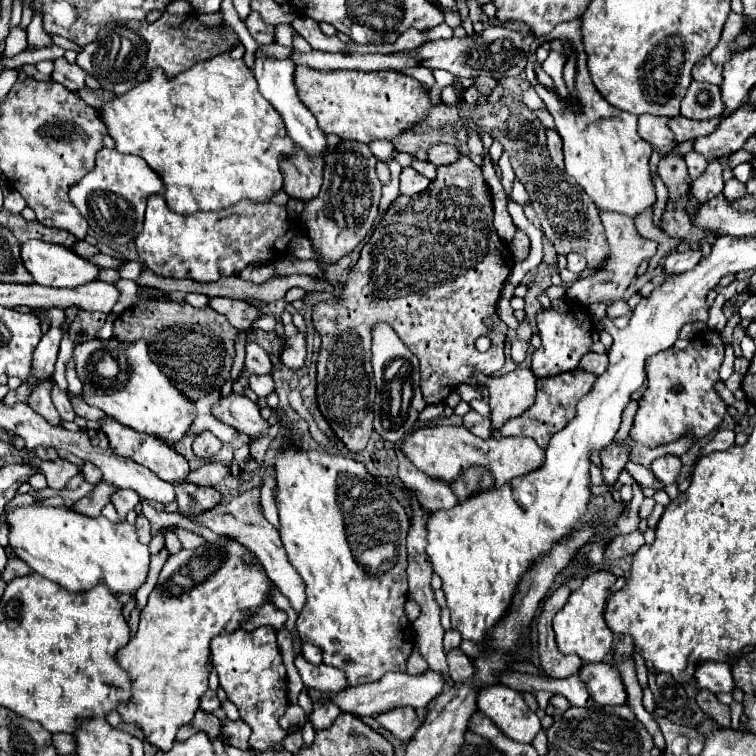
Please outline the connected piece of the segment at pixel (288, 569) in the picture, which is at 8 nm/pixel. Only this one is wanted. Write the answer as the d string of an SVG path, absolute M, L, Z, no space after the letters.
M260 488L246 490L246 492L242 492L240 496L236 496L234 500L222 502L222 504L218 504L218 508L212 508L210 512L202 512L202 514L204 514L204 516L194 516L192 522L210 528L214 534L230 536L230 538L238 540L238 544L242 544L246 550L250 550L250 552L260 560L260 564L264 566L268 578L270 578L270 580L280 588L280 592L290 600L292 608L294 608L296 612L302 610L302 604L306 602L304 582L302 582L302 578L298 576L298 572L292 568L292 564L288 562L286 552L284 552L284 546L282 546L280 536L278 536L278 530L276 530L272 524L268 524L268 520L262 516L262 510L260 510Z

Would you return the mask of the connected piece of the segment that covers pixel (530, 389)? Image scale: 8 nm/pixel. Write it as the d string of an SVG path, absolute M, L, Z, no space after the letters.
M518 366L506 376L494 376L486 382L490 390L490 420L492 432L498 430L506 420L524 414L536 396L536 378L532 370Z

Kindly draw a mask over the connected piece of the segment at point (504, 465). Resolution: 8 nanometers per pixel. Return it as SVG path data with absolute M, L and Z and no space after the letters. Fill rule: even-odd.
M464 426L416 428L400 440L400 450L418 470L422 470L434 480L444 480L444 482L452 482L454 478L460 476L462 470L470 466L484 466L496 478L496 488L500 488L502 484L510 482L516 476L522 476L540 468L544 462L544 450L538 448L538 444L534 444L534 440L530 438L492 436L488 440L482 440L472 432L468 432Z

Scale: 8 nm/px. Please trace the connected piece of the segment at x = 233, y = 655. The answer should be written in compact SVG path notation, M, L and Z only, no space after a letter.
M262 626L252 632L220 632L210 644L210 658L228 700L236 704L240 718L252 728L250 746L256 750L270 750L274 744L282 742L286 732L280 728L278 718L288 708L288 694L286 668L276 642L276 630Z

